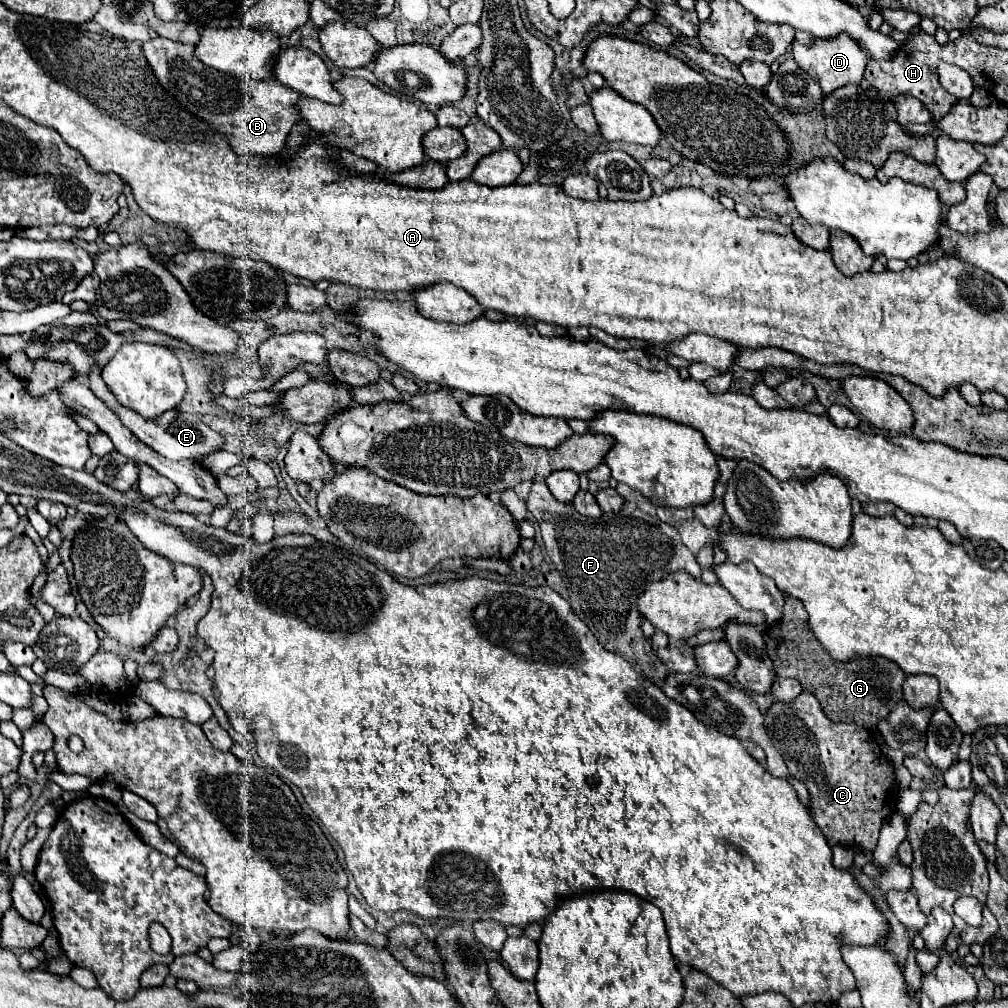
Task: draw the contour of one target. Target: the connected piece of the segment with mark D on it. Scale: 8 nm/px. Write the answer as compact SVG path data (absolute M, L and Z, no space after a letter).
M836 36L836 40L814 40L810 46L794 40L792 50L794 50L796 64L822 86L824 94L830 94L844 84L858 84L864 76L866 62L868 62L866 52L848 36Z

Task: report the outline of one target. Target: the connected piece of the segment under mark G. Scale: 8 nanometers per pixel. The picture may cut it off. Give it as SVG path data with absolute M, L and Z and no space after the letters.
M786 598L784 618L776 626L770 626L764 638L776 674L798 680L804 690L820 700L824 714L832 722L856 722L874 730L876 724L902 700L902 682L906 674L892 660L880 656L854 658L848 662L832 660L828 652L824 652L824 646L816 642L808 624L808 612L798 598Z

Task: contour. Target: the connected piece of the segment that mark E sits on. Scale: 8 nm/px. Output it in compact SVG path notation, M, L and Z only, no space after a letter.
M92 368L92 372L88 374L90 378L90 388L92 392L108 404L108 408L112 408L112 412L116 412L116 416L122 420L122 424L138 438L142 440L146 446L150 446L154 452L158 452L160 456L168 458L168 460L192 460L192 462L200 462L204 456L210 456L212 452L220 450L220 438L224 438L222 434L214 432L210 426L206 426L198 416L194 414L184 414L178 408L164 412L162 416L154 418L154 420L144 420L142 416L138 416L136 412L130 412L128 408L116 404L116 398L112 396L112 392L106 388L102 376L100 376L100 368Z

